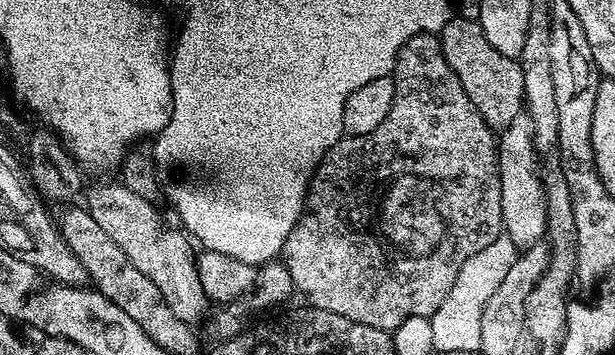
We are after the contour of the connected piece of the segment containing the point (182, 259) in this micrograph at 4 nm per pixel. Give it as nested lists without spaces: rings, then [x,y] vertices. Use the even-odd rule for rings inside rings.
[[[109,179],[94,180],[97,182],[85,193],[84,208],[88,209],[91,219],[95,219],[95,223],[99,223],[99,227],[103,227],[103,231],[107,231],[111,239],[115,239],[123,255],[127,255],[127,259],[131,259],[131,263],[135,263],[135,267],[139,267],[139,271],[143,271],[143,275],[147,275],[147,279],[151,279],[151,283],[159,287],[161,298],[167,303],[167,307],[171,307],[171,311],[175,311],[175,315],[179,315],[183,323],[196,326],[197,321],[203,320],[205,312],[211,308],[211,302],[203,291],[203,283],[199,281],[195,249],[190,238],[180,228],[172,229],[167,222],[161,221],[161,213],[154,202],[135,195],[135,191],[131,191],[120,180],[105,180]]]

